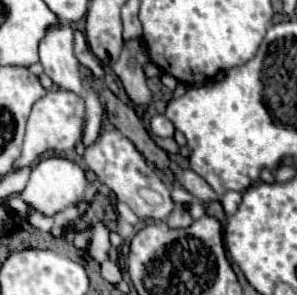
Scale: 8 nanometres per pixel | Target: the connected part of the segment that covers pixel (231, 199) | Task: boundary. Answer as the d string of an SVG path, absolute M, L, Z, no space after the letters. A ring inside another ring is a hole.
M229 191L229 193L225 195L225 199L221 199L221 203L223 203L223 207L225 207L225 213L227 213L227 215L229 215L229 213L233 213L233 211L237 211L239 199L241 199L241 193L235 193L235 191Z

